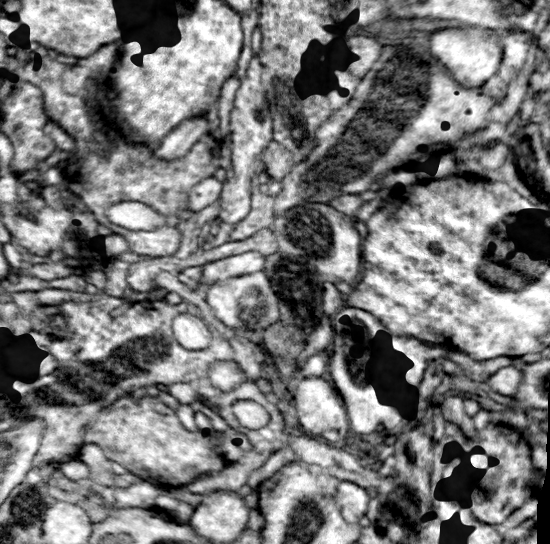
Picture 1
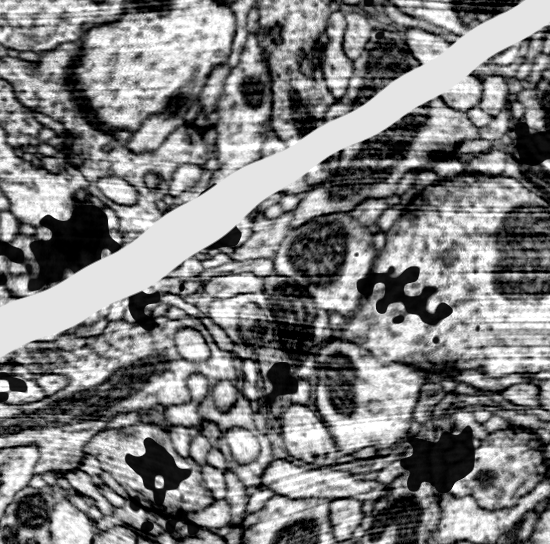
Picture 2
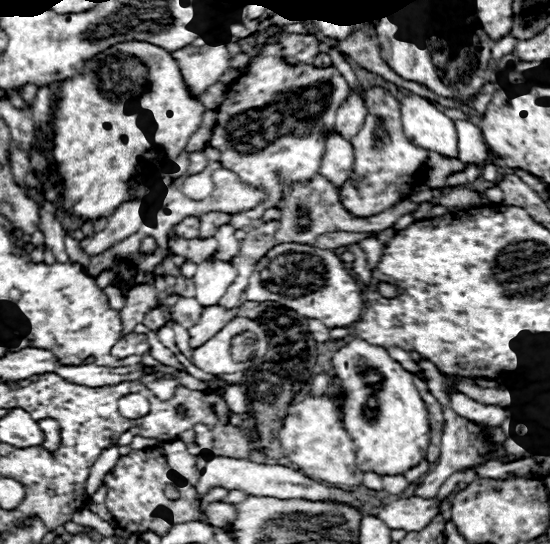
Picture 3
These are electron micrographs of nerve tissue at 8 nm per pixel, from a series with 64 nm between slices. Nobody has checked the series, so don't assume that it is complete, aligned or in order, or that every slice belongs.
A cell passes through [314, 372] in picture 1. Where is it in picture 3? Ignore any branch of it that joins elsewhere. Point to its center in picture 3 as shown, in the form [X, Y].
[321, 384]

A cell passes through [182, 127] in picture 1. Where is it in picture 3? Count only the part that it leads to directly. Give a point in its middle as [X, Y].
[127, 220]

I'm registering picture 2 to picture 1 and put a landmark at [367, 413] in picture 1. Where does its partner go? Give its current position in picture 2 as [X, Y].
[355, 435]

